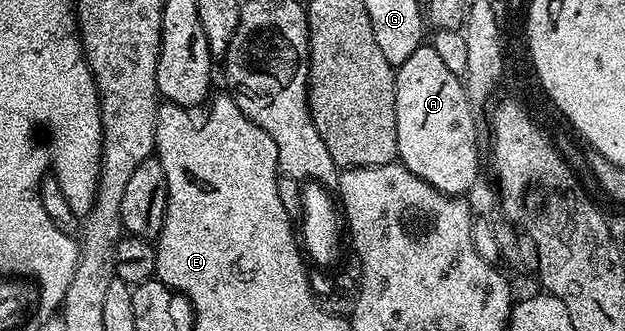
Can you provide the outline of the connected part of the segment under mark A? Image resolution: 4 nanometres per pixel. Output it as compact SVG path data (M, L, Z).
M423 43L418 46L412 55L403 65L397 66L394 79L394 90L396 91L396 135L398 136L398 155L401 164L406 166L408 171L412 171L420 179L427 181L432 187L447 195L466 195L466 192L474 185L474 180L478 177L478 129L474 126L474 109L469 97L466 96L466 86L463 78L457 73L448 71L448 66L436 55L433 44Z

